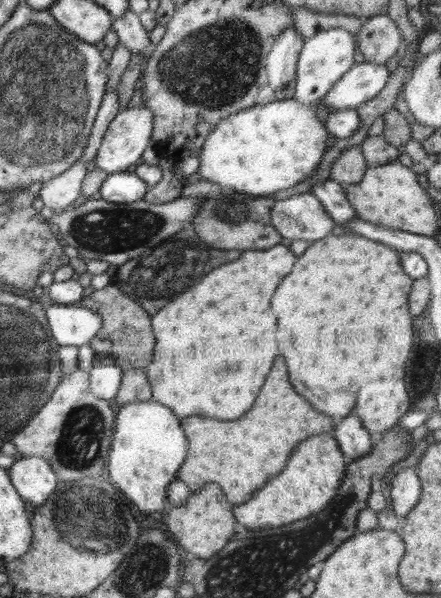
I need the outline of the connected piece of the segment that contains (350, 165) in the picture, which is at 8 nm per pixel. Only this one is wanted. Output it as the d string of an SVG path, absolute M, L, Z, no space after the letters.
M361 146L345 149L334 162L330 171L330 179L343 186L358 184L364 178L367 162Z

